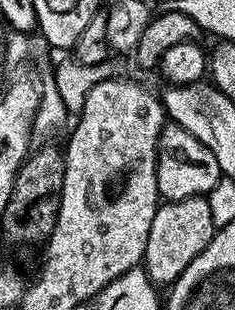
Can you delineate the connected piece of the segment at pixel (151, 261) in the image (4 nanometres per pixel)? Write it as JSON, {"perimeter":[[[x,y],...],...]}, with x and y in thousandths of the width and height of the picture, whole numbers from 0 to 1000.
{"perimeter":[[[826,626],[787,645],[698,648],[651,697],[634,774],[609,816],[604,855],[643,906],[664,916],[740,916],[779,887],[804,848],[855,813],[872,813],[872,800],[906,774],[919,739],[881,632]]]}

